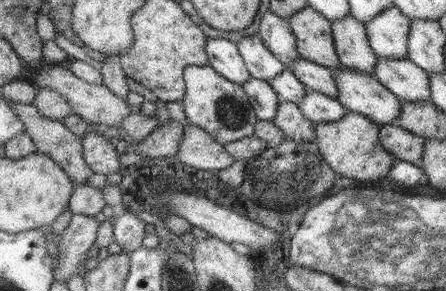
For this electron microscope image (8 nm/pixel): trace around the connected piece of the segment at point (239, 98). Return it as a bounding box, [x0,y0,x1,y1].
[182,65,259,146]

